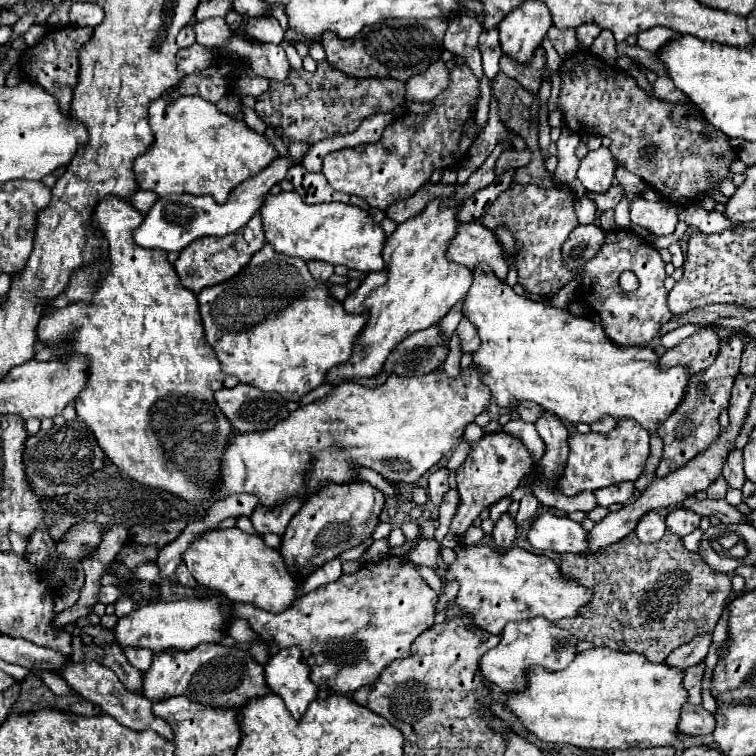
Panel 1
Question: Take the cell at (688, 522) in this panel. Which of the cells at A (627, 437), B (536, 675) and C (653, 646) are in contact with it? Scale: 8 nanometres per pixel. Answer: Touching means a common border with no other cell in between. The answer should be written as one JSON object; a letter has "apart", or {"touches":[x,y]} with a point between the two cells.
{"A":"apart","B":"apart","C":{"touches":[675,534]}}

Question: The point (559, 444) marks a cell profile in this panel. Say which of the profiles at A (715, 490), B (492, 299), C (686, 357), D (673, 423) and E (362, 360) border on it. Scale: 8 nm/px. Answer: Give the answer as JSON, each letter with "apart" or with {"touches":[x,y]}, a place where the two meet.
{"A":"apart","B":{"touches":[556,416]},"C":"apart","D":"apart","E":"apart"}

